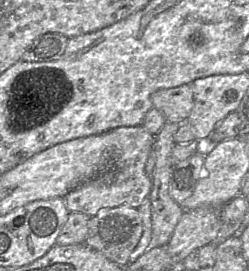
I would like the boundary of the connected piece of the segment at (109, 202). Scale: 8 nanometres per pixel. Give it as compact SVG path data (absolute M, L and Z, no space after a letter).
M142 125L118 127L105 133L106 161L101 171L91 180L71 190L64 201L69 213L78 212L89 217L118 206L137 209L149 197L152 181L145 172L145 165L154 138Z

